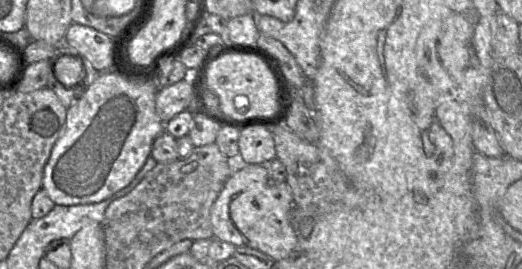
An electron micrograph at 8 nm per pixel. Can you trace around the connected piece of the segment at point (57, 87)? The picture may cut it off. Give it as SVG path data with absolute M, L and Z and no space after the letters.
M64 39L62 44L55 46L55 53L48 61L49 75L46 87L58 96L67 109L82 97L100 74L83 55L65 44Z

